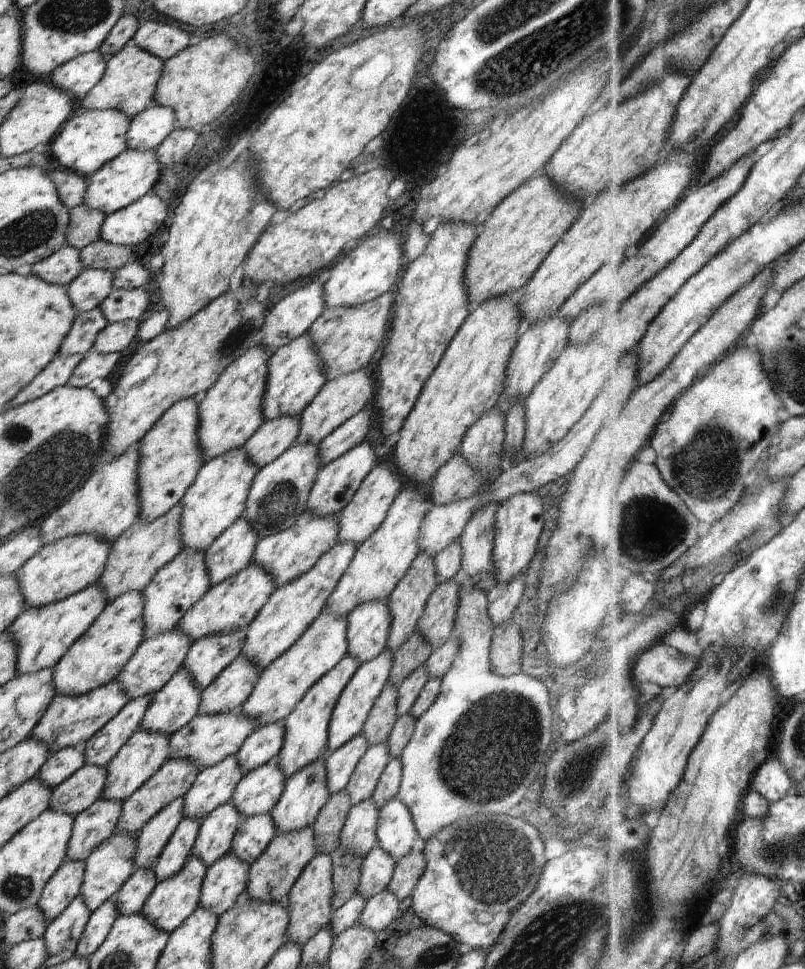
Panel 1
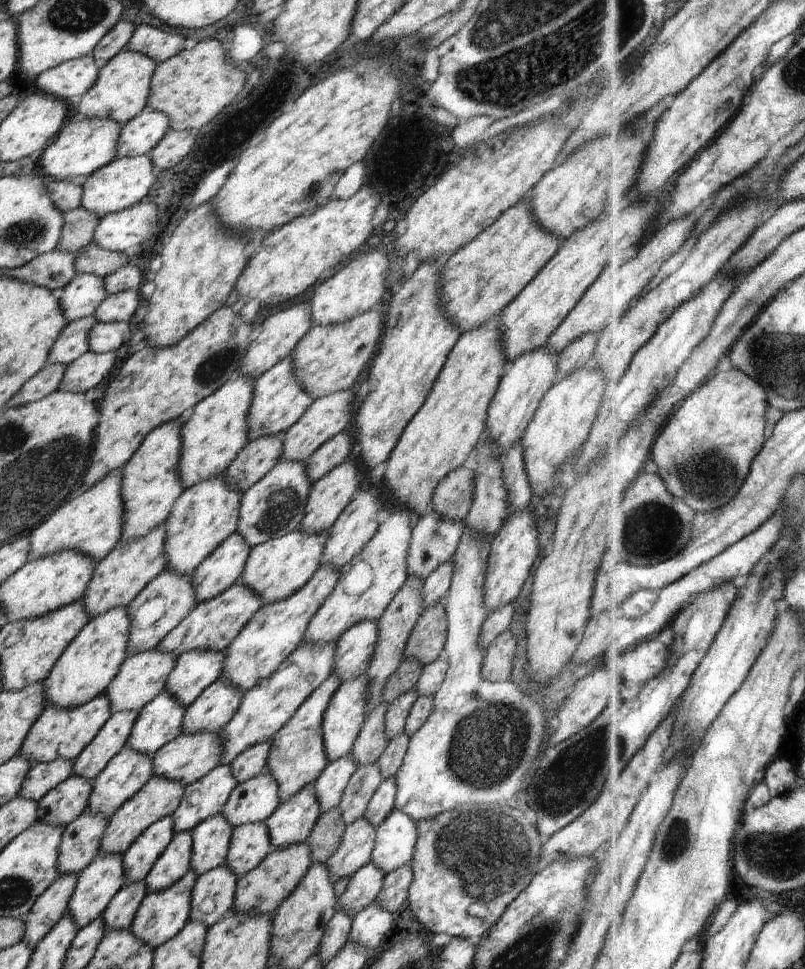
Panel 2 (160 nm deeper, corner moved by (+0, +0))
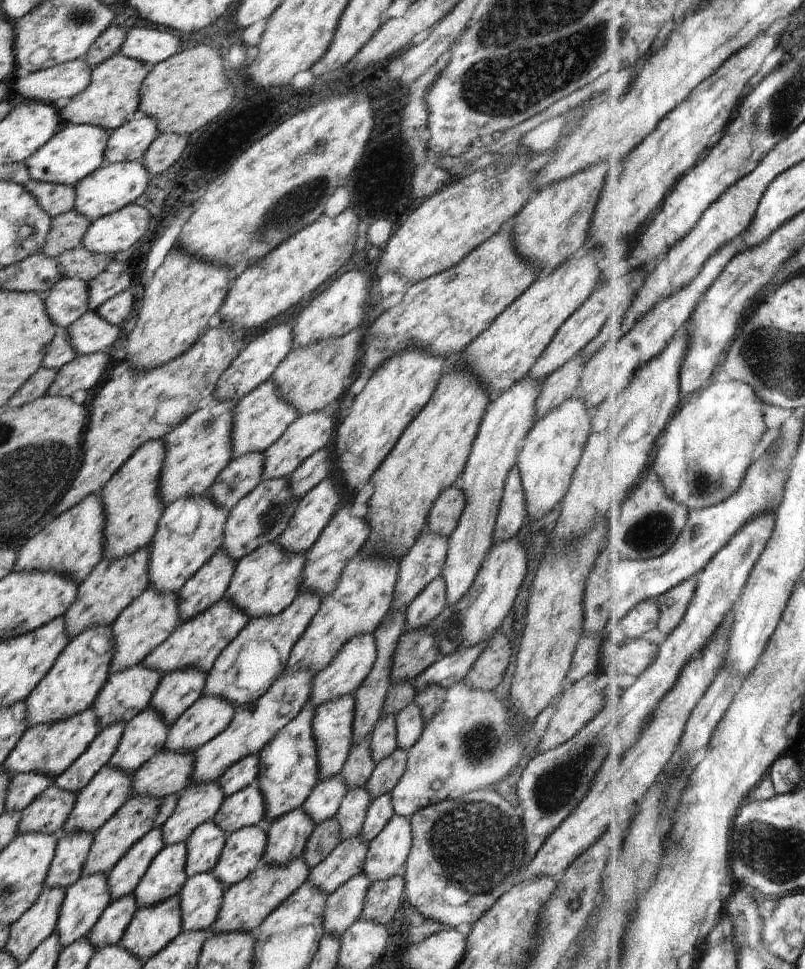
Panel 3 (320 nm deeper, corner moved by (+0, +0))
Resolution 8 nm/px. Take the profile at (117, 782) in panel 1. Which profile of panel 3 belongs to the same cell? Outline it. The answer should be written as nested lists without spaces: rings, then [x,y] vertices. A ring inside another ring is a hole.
[[[104,766],[98,774],[90,780],[88,786],[84,787],[74,804],[74,810],[70,812],[68,820],[63,830],[74,832],[82,830],[82,832],[96,833],[108,820],[118,812],[118,810],[130,798],[130,786],[132,786],[132,773],[124,772],[120,768],[114,766]]]

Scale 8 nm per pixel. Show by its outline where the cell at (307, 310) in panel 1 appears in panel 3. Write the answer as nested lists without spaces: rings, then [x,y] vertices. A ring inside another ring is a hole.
[[[279,324],[256,339],[243,345],[238,357],[230,364],[230,367],[218,380],[213,398],[217,400],[240,401],[250,394],[256,386],[260,386],[272,377],[276,368],[282,364],[286,356],[290,354],[294,344],[294,326],[292,324]]]

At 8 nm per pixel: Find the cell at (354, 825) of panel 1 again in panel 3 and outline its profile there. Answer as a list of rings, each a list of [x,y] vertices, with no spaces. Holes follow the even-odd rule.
[[[360,834],[342,841],[330,856],[311,869],[307,882],[318,886],[324,894],[333,894],[350,878],[363,873],[368,848],[369,843],[364,842]]]

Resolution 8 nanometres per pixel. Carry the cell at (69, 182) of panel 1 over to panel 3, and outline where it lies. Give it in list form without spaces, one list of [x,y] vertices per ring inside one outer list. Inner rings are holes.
[[[30,180],[23,185],[51,218],[74,210],[75,187]]]

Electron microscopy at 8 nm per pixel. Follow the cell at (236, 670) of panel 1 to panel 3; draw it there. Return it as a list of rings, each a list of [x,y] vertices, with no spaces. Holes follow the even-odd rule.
[[[202,696],[170,727],[164,749],[195,752],[226,730],[234,714],[234,706],[228,700]]]

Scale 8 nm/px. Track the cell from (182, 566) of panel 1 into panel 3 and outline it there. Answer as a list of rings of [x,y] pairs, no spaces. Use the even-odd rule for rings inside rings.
[[[148,586],[110,625],[115,635],[115,656],[112,656],[110,673],[123,672],[126,668],[141,664],[148,654],[170,637],[179,624],[178,594],[158,592]]]

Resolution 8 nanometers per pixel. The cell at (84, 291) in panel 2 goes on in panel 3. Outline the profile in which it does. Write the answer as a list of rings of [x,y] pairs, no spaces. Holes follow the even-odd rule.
[[[62,277],[43,295],[48,318],[62,329],[68,329],[82,314],[90,312],[87,300],[87,282],[78,277]]]

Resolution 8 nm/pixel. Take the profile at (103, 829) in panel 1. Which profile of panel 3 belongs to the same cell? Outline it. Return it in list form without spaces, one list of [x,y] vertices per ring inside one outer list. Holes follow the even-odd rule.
[[[63,830],[57,837],[55,856],[50,864],[44,889],[60,888],[68,889],[82,875],[82,866],[86,864],[86,858],[94,842],[94,833],[74,830]]]

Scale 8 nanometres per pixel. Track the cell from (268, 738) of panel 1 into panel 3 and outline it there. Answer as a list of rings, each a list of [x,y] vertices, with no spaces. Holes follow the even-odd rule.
[[[256,754],[246,756],[236,762],[224,775],[217,781],[226,797],[247,788],[258,778],[258,756]]]

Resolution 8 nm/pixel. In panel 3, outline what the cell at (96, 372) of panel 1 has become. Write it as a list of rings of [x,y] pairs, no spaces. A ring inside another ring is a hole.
[[[109,351],[87,353],[86,355],[78,354],[74,360],[57,370],[58,374],[48,387],[46,395],[70,397],[76,390],[92,390],[104,376],[106,366],[111,360]]]

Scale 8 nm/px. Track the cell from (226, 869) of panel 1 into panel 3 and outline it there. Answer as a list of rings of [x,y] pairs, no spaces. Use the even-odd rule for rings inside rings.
[[[212,872],[190,877],[180,894],[182,931],[208,931],[218,919],[225,890]]]

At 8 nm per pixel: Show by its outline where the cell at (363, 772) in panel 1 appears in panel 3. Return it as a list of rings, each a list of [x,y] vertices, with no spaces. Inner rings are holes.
[[[366,785],[347,790],[335,817],[335,820],[340,824],[342,841],[361,834],[370,804],[370,794],[368,794]]]

